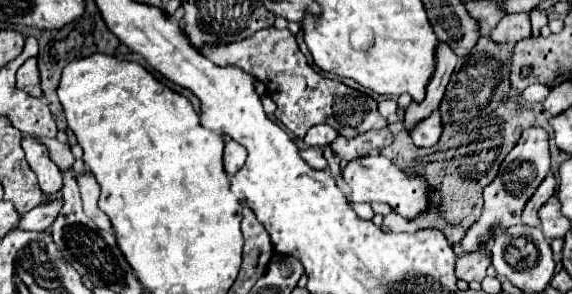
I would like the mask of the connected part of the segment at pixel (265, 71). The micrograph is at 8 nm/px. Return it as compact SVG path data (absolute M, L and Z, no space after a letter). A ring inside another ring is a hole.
M267 27L253 33L249 39L237 43L209 45L201 47L199 51L217 65L237 65L241 69L251 71L257 81L265 83L269 97L277 103L275 117L299 139L305 137L307 129L319 123L335 127L337 133L347 139L387 127L387 119L383 119L377 111L377 101L357 89L343 85L337 79L321 77L307 63L305 55L297 47L295 35L289 29Z

